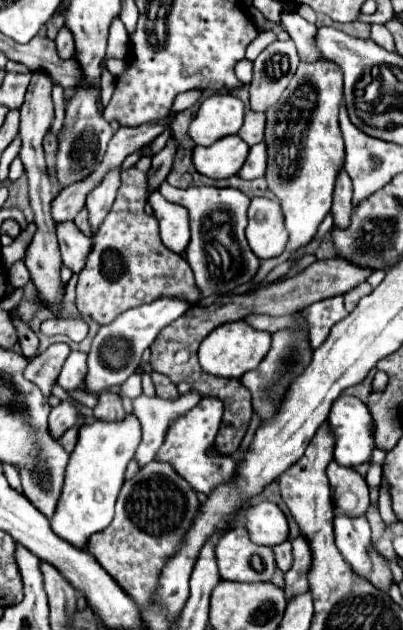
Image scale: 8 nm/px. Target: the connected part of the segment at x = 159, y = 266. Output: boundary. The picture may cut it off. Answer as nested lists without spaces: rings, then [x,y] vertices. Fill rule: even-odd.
[[[145,155],[137,161],[137,165],[123,171],[117,199],[105,221],[97,227],[87,267],[79,273],[77,309],[83,317],[91,317],[99,325],[111,323],[119,313],[151,303],[163,295],[185,297],[189,301],[199,297],[189,263],[161,243],[157,219],[147,215],[143,209],[147,203],[145,175],[149,167],[151,157]]]

